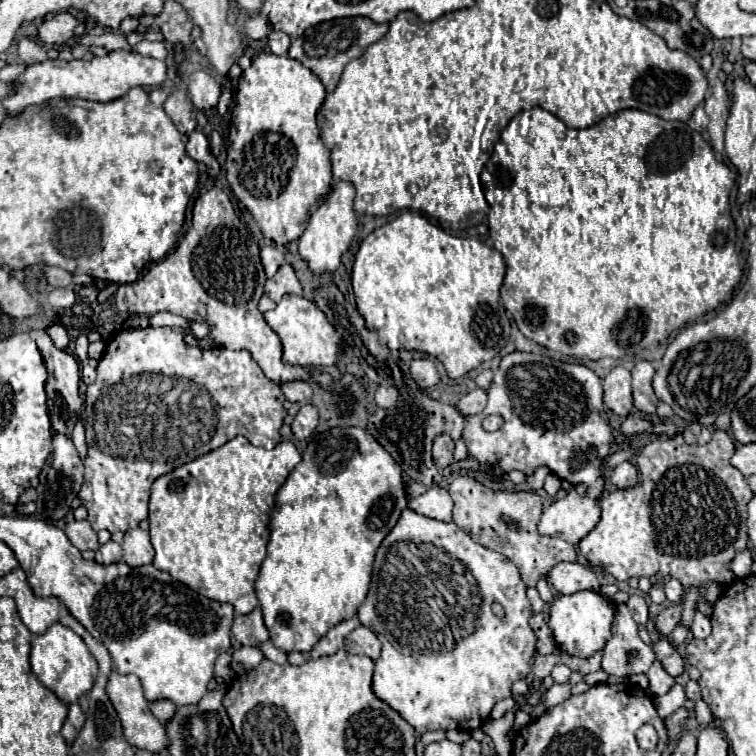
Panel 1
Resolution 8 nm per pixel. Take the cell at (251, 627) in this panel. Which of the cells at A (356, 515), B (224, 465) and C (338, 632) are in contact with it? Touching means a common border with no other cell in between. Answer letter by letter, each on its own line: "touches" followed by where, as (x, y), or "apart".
A: touches (264, 623)
B: touches (247, 613)
C: apart

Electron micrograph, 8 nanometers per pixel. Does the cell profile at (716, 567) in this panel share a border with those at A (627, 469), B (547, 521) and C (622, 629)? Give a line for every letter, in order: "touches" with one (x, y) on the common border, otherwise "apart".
A: touches (635, 484)
B: touches (595, 524)
C: apart

